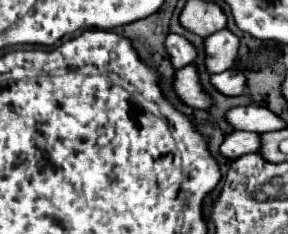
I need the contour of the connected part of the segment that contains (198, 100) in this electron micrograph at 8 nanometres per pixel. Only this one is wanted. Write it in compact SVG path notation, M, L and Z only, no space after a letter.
M187 65L175 73L175 83L173 83L177 95L191 107L197 109L211 109L213 99L211 95L203 89L201 79L199 79L199 69L197 65Z

